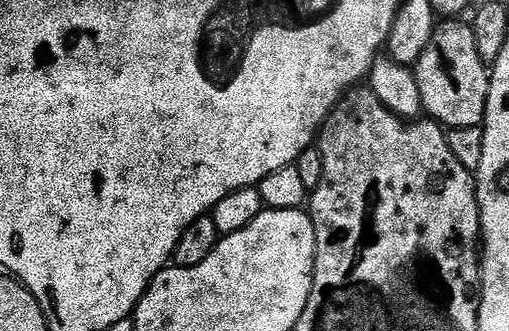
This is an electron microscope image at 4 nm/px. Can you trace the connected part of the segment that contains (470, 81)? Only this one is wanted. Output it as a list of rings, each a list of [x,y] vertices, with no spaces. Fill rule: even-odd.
[[[440,22],[413,70],[417,77],[417,89],[421,89],[423,110],[434,122],[447,129],[482,124],[487,112],[491,77],[488,64],[483,62],[481,53],[477,53],[477,41],[470,22]]]

